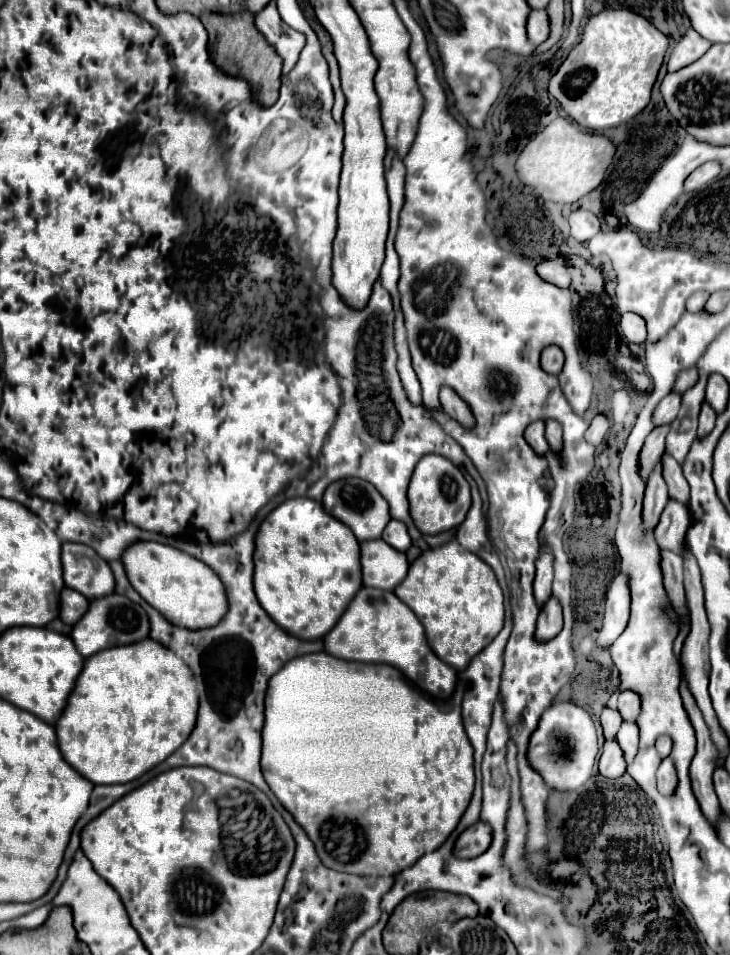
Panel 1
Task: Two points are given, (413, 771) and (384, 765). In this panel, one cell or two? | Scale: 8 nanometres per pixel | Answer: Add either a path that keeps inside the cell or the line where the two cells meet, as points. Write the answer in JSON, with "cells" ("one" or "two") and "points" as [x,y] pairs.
{"cells":"one","points":[[401,760]]}

